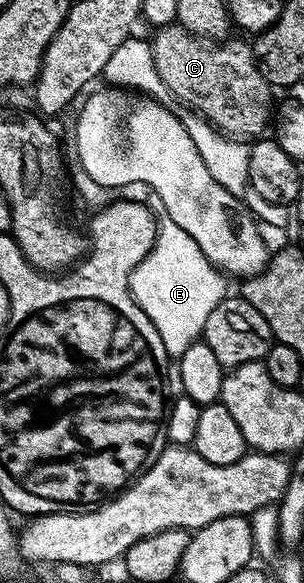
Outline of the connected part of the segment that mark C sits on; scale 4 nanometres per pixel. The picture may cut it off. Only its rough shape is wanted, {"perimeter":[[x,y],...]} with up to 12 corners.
{"perimeter":[[178,24],[150,39],[153,64],[228,138],[255,140],[273,88],[250,41],[212,44]]}

